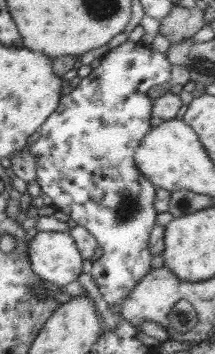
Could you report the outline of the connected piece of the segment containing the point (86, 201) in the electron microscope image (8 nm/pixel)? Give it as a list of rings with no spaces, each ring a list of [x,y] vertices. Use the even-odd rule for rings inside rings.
[[[126,40],[125,42],[117,45],[117,47],[110,49],[101,59],[99,66],[92,70],[92,72],[81,78],[81,82],[73,88],[68,95],[61,96],[57,109],[43,122],[40,127],[41,137],[37,139],[36,143],[33,143],[28,147],[29,153],[35,156],[36,164],[36,177],[37,183],[42,189],[42,193],[47,195],[53,200],[54,209],[62,211],[69,215],[69,217],[77,223],[77,225],[83,226],[91,235],[96,239],[98,246],[103,249],[101,258],[96,259],[93,264],[93,269],[90,272],[91,277],[97,284],[103,299],[107,301],[109,307],[118,305],[120,306],[124,299],[131,293],[131,290],[135,288],[135,285],[149,273],[152,269],[151,259],[153,258],[149,249],[149,238],[153,227],[156,226],[155,221],[157,218],[157,210],[155,210],[154,202],[156,197],[157,188],[139,172],[139,168],[135,166],[135,153],[141,138],[145,137],[149,130],[153,127],[149,122],[149,119],[153,117],[151,113],[153,99],[147,96],[147,91],[155,85],[161,85],[162,83],[169,82],[171,79],[172,65],[168,60],[166,54],[157,52],[153,48],[147,48],[147,45],[139,42],[133,42]]]

